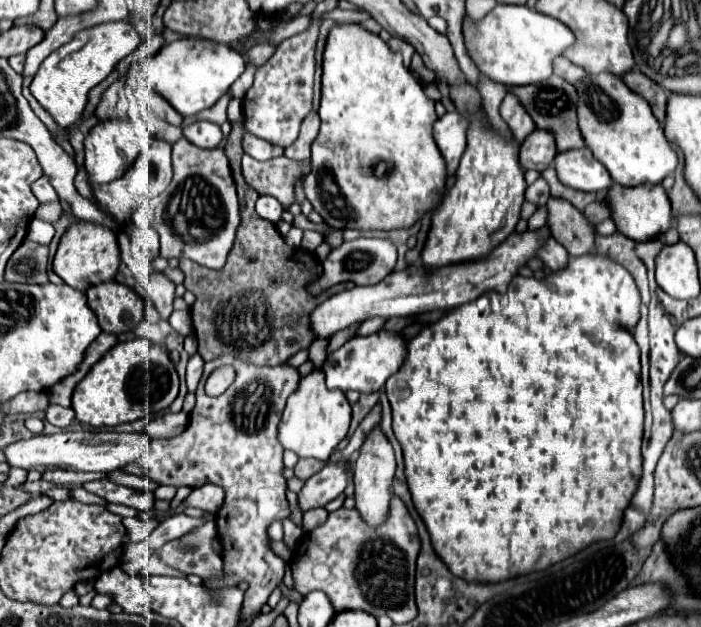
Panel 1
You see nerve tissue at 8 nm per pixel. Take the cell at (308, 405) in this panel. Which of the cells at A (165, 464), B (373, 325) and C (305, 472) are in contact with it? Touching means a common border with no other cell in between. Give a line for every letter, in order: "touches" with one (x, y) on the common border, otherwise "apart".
A: touches (282, 413)
B: apart
C: touches (313, 458)

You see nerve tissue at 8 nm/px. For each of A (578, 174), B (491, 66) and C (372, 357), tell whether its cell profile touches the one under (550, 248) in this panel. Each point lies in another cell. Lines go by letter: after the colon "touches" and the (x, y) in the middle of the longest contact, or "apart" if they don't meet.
A: apart
B: apart
C: apart

